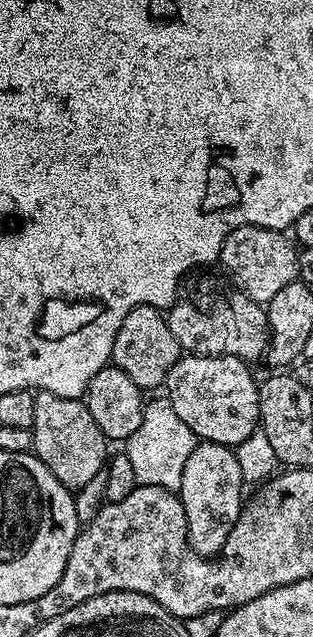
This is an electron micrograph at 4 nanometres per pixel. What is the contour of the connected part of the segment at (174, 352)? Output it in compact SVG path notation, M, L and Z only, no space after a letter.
M139 305L130 311L130 315L126 315L126 319L122 319L118 327L111 364L126 371L126 375L134 379L140 390L149 391L148 389L156 389L159 385L161 388L167 382L170 367L174 367L174 363L180 360L181 356L180 344L170 331L167 316L152 305Z

